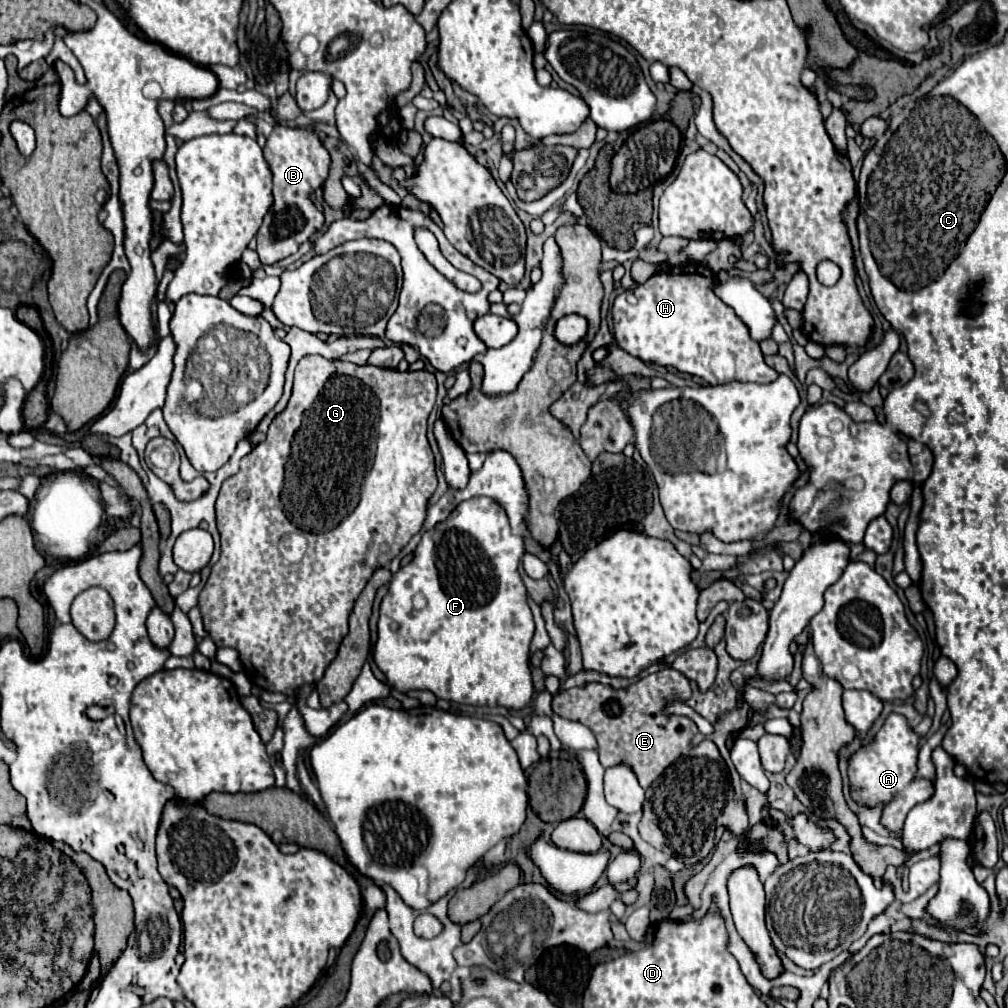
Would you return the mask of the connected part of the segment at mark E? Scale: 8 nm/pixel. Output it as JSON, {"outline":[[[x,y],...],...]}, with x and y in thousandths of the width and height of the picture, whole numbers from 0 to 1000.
{"outline":[[[662,662],[634,674],[622,684],[608,684],[598,678],[580,678],[576,682],[559,684],[549,691],[547,703],[551,709],[564,715],[574,715],[590,727],[594,737],[594,755],[598,761],[620,755],[632,767],[634,779],[642,783],[674,749],[680,749],[686,743],[686,733],[691,727],[689,717],[682,711],[662,711],[656,707],[664,693],[680,695],[684,689],[684,674]]]}

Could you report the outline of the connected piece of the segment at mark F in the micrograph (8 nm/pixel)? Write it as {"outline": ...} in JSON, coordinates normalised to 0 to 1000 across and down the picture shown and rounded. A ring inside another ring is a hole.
{"outline":[[[469,493],[455,499],[443,517],[430,527],[422,527],[410,555],[398,563],[386,586],[378,596],[376,626],[372,638],[372,658],[384,672],[384,678],[398,686],[424,684],[436,693],[461,699],[497,699],[517,705],[529,691],[525,666],[525,638],[531,618],[523,600],[523,584],[513,568],[515,555],[521,547],[519,533],[507,529],[503,509],[487,493]],[[418,588],[424,594],[420,604],[410,602],[410,592]]]}

